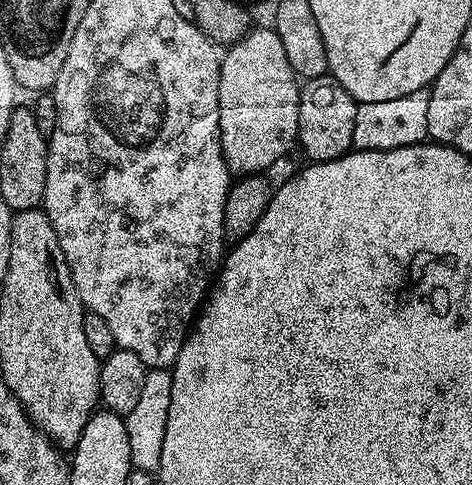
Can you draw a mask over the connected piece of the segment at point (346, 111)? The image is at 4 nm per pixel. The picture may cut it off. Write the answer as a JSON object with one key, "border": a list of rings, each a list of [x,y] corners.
{"border":[[[313,75],[313,78],[311,78],[309,82],[304,82],[304,84],[301,85],[301,98],[299,99],[299,131],[297,132],[297,145],[299,149],[302,149],[302,151],[309,156],[308,160],[313,163],[318,161],[334,161],[354,148],[352,136],[355,133],[355,115],[358,106],[358,102],[353,100],[353,96],[351,96],[332,75],[324,75],[325,77],[317,76],[321,75]]]}

